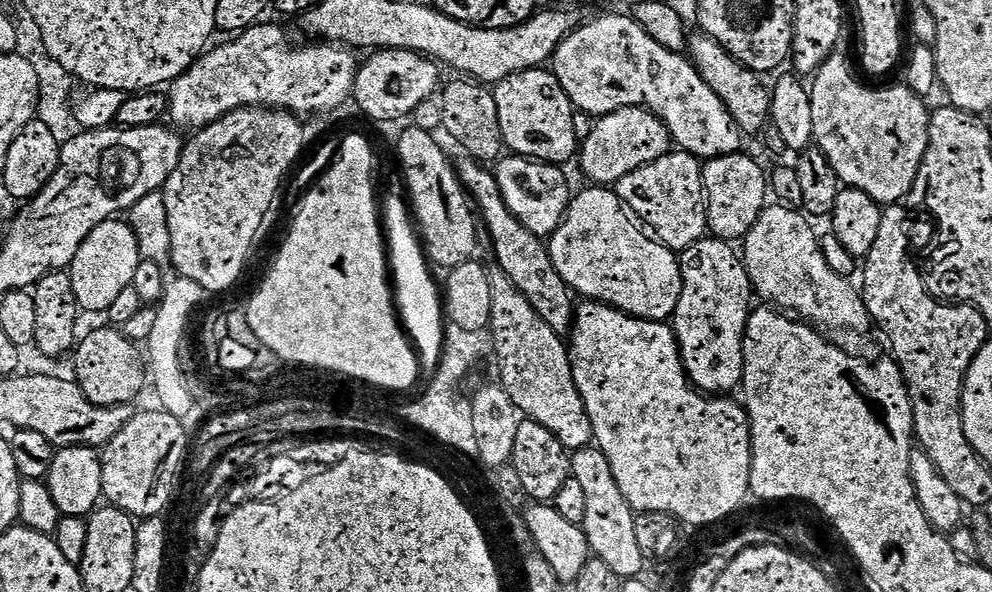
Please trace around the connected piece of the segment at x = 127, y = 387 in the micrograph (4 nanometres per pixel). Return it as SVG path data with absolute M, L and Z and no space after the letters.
M105 326L88 337L81 339L74 349L74 379L79 384L82 394L98 406L118 406L132 404L135 396L144 388L146 364L137 345L124 337L123 331L112 326Z

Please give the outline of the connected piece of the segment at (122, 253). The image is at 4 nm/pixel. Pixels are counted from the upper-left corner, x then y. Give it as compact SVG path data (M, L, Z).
M120 218L102 222L78 246L78 254L74 254L74 262L70 275L74 282L74 298L80 303L85 313L107 313L118 294L132 286L135 270L138 269L142 257L138 250L138 240L134 238L132 225Z

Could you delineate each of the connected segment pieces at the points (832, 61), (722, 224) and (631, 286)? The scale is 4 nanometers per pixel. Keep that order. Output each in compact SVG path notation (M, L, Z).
M837 50L828 56L810 80L815 147L824 152L830 166L837 172L841 185L870 194L870 198L874 198L881 206L901 203L911 193L926 154L930 108L906 86L867 88L852 73L852 64L842 52Z
M745 154L734 156L714 156L703 165L704 169L704 198L708 201L708 232L715 239L727 240L729 242L743 241L754 222L764 213L766 201L770 196L770 180L760 169L760 164L756 160L751 160Z
M588 186L585 192L577 191L568 205L568 215L547 241L547 245L554 270L558 270L558 274L577 297L609 304L619 312L637 316L639 320L664 322L675 316L678 298L682 294L682 274L677 253L649 235L633 219L611 187Z

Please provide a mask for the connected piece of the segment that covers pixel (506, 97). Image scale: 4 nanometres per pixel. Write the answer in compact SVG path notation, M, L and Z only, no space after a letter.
M544 66L515 72L499 81L494 93L504 147L509 153L557 166L567 165L567 160L577 155L572 99L562 90L555 72Z

